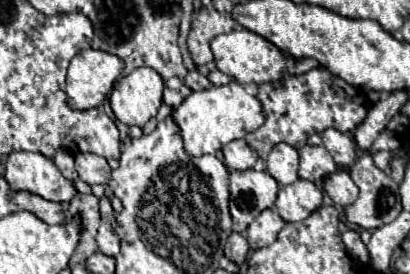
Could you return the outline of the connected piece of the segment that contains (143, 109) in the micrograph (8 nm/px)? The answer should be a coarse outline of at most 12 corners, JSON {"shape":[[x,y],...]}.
{"shape":[[148,66],[114,84],[110,106],[128,126],[158,114],[164,80]]}

